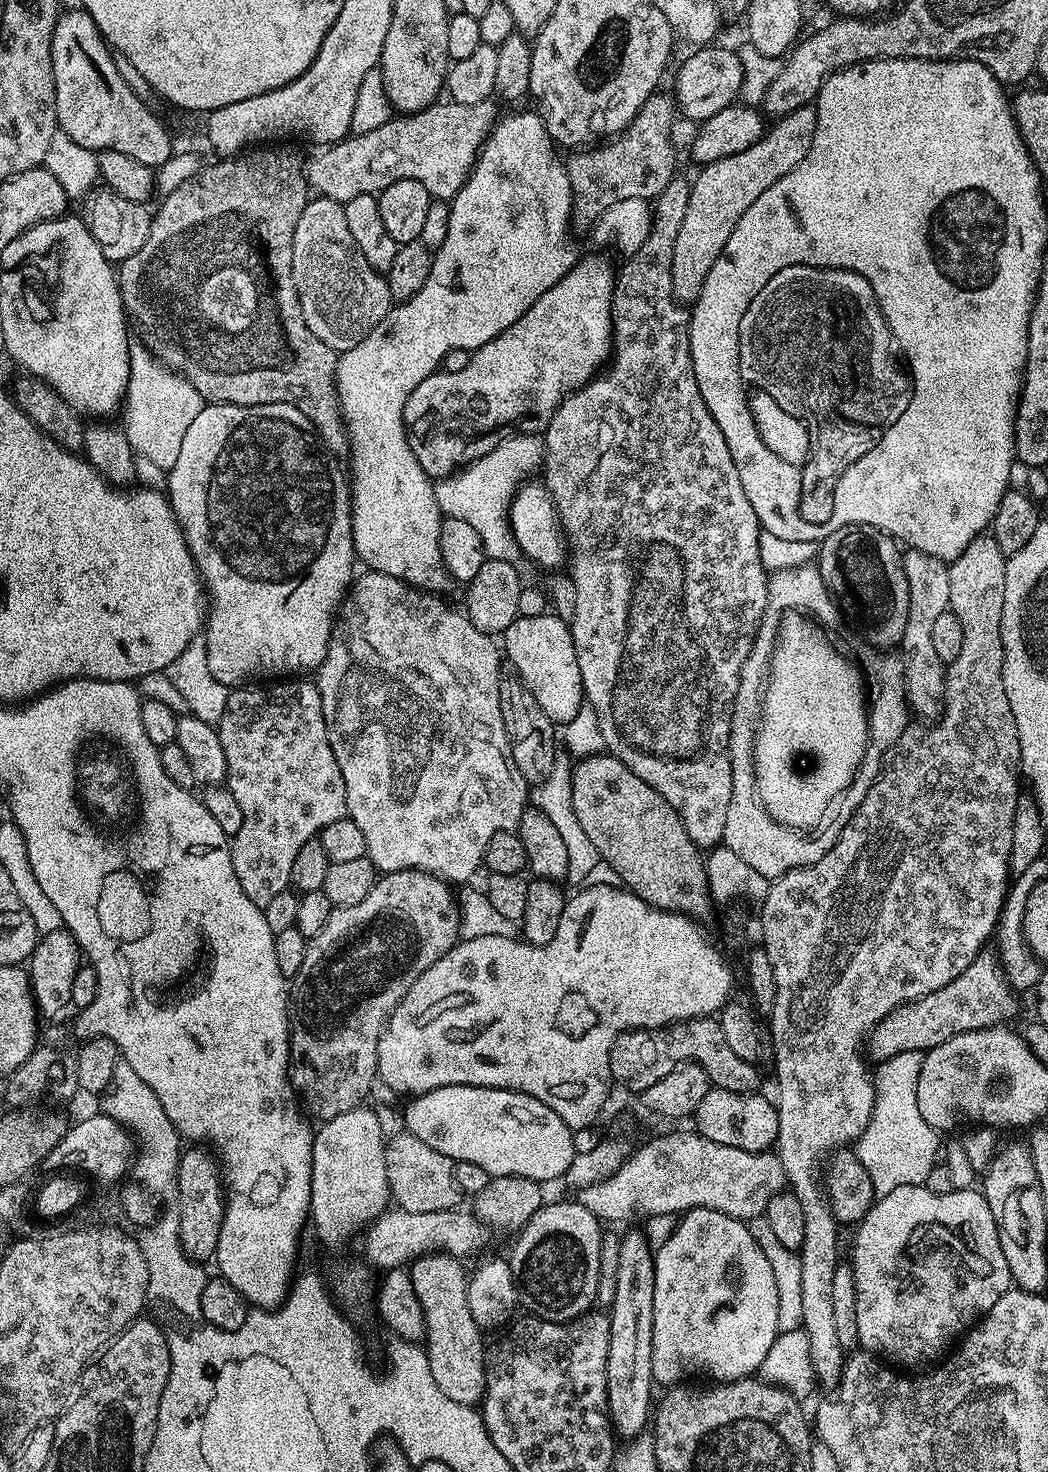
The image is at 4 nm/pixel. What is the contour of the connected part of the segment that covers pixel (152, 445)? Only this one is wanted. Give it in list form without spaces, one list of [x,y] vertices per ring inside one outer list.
[[[133,343],[128,353],[130,374],[122,405],[122,417],[124,416],[122,427],[132,451],[141,461],[149,460],[154,467],[167,470],[174,466],[174,462],[178,462],[186,430],[190,427],[190,422],[198,418],[206,401],[185,376],[165,368],[143,343]]]

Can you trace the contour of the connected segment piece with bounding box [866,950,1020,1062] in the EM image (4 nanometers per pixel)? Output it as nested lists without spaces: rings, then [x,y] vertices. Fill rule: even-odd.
[[[985,950],[978,953],[954,982],[942,986],[942,990],[934,990],[934,994],[911,1000],[909,1004],[900,1004],[889,1016],[878,1021],[866,1037],[866,1052],[868,1048],[868,1056],[873,1062],[889,1060],[894,1054],[923,1054],[958,1034],[1007,1025],[1020,1008],[1016,999],[1017,993],[1006,978],[999,955]]]

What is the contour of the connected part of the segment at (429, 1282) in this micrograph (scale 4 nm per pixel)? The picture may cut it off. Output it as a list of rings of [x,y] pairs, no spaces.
[[[431,1252],[412,1261],[410,1271],[414,1294],[422,1304],[430,1374],[442,1386],[442,1394],[454,1398],[454,1402],[476,1406],[483,1401],[486,1390],[486,1340],[480,1337],[482,1330],[474,1322],[474,1314],[470,1314],[469,1273],[460,1264],[463,1263],[457,1257],[446,1252]]]

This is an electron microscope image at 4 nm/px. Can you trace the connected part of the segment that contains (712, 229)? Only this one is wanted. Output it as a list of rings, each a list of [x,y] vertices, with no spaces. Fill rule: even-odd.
[[[805,106],[794,110],[789,116],[779,117],[776,124],[765,131],[764,137],[754,146],[742,150],[742,154],[730,154],[730,158],[718,158],[699,169],[696,180],[691,181],[692,189],[686,202],[686,214],[682,218],[682,227],[678,230],[678,239],[674,242],[672,259],[672,294],[681,302],[694,302],[702,294],[706,274],[718,262],[724,252],[738,218],[750,210],[758,194],[770,190],[778,178],[790,174],[814,142],[816,129],[815,107]]]

